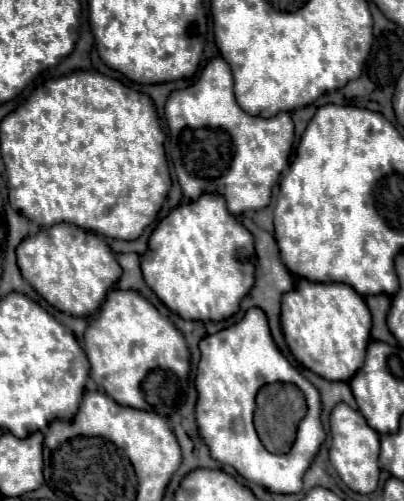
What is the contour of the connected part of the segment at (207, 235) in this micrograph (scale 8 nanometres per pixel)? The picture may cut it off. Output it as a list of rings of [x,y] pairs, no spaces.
[[[219,193],[201,195],[197,201],[175,207],[151,233],[149,247],[141,257],[143,279],[149,289],[179,317],[191,321],[223,321],[239,311],[241,299],[255,283],[253,235],[227,211],[225,197]]]

